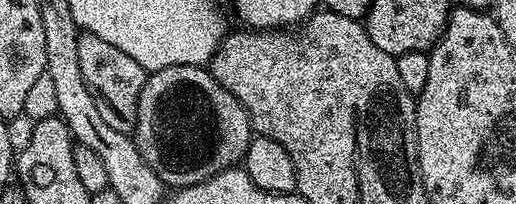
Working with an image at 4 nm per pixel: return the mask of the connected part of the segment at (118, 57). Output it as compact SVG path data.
M81 32L78 39L78 67L82 71L82 79L86 79L86 87L98 103L102 119L106 119L114 131L131 134L136 128L138 95L142 95L149 70L130 59L126 51L118 51L115 41L98 39L98 35L86 32Z

